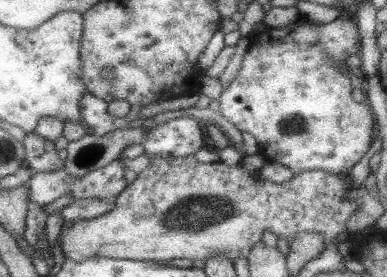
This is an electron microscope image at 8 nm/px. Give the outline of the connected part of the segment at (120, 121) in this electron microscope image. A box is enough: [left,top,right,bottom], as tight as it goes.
[82,93,142,136]

